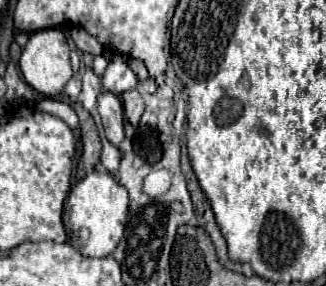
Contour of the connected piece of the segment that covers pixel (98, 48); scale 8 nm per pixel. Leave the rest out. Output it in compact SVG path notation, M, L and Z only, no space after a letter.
M81 27L71 29L71 39L75 41L77 49L81 49L85 53L91 53L91 55L101 55L103 53L103 45L99 45L99 41Z

